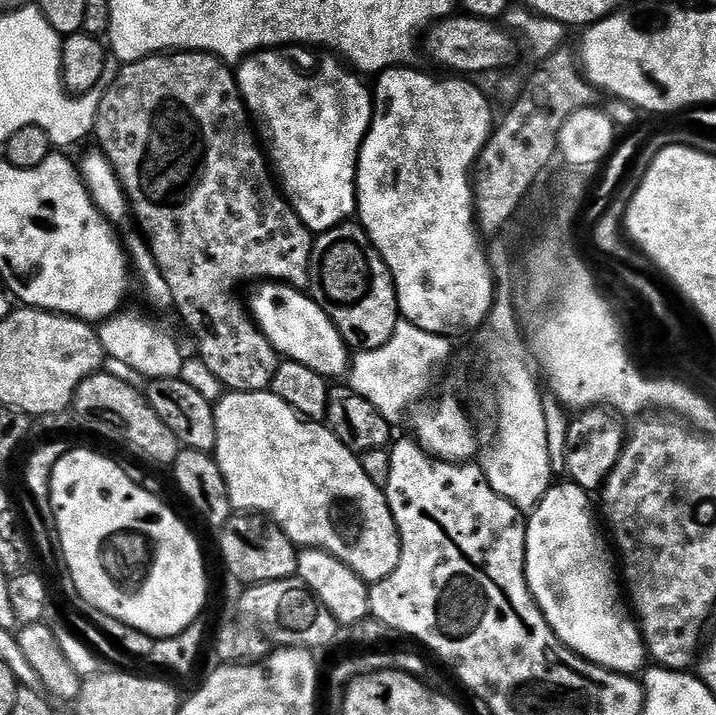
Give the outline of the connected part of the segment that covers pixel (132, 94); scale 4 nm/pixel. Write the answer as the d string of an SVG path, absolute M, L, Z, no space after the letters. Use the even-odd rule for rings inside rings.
M173 52L171 54L157 54L154 56L147 56L133 64L123 65L117 71L115 80L108 84L106 94L102 98L102 106L98 106L98 118L96 119L96 131L94 133L94 140L97 140L99 151L104 153L104 157L110 162L110 166L114 170L114 174L118 178L120 185L124 187L124 194L128 198L128 207L131 215L134 217L135 223L138 225L139 231L148 241L149 250L153 252L154 258L157 260L158 269L162 272L162 277L166 278L166 283L170 286L170 291L173 294L172 308L174 312L184 319L184 324L190 331L196 335L196 348L198 356L204 360L206 366L214 373L216 378L221 381L225 389L234 392L263 392L271 385L274 374L276 373L276 365L278 357L275 350L270 346L270 342L266 342L266 338L256 328L256 324L246 307L243 299L239 300L235 296L236 287L239 284L244 284L247 280L251 282L279 282L282 284L290 284L293 288L303 289L308 283L308 267L310 266L310 254L312 253L312 241L314 239L313 233L308 231L308 227L298 218L298 214L288 205L287 200L284 199L279 187L274 183L273 173L270 171L269 161L266 159L265 153L262 151L261 145L258 143L257 133L254 131L253 125L250 123L248 109L244 107L244 100L240 96L240 88L236 84L235 71L229 65L225 64L219 56L211 56L209 52Z

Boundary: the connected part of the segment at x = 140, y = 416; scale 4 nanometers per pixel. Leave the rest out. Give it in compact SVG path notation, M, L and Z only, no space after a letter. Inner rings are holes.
M103 370L95 372L82 386L78 386L72 398L71 411L92 432L129 448L136 456L149 460L152 464L170 466L178 458L182 450L180 439L154 414L154 406L150 406L147 395L141 389L127 385L121 379L112 377Z

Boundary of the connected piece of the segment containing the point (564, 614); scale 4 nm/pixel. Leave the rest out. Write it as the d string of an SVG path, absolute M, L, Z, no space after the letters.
M553 483L526 520L528 533L526 534L524 573L528 579L532 596L542 610L546 622L554 630L556 637L570 651L577 652L583 660L588 660L592 664L616 672L619 676L635 677L645 671L650 657L648 647L644 644L644 635L640 632L640 625L626 603L613 549L610 547L605 533L603 531L600 533L596 529L598 516L597 513L596 516L592 513L593 497L584 489L579 488L577 484L563 483Z

